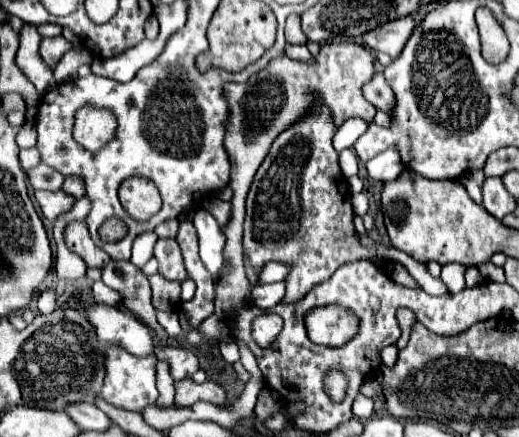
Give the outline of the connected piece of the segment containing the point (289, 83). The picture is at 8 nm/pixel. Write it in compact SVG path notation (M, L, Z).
M323 43L321 53L315 57L315 65L307 65L301 61L293 61L287 55L273 59L261 73L251 75L249 81L237 85L225 85L225 95L229 101L229 133L225 137L225 147L231 157L231 189L233 189L233 213L231 221L223 227L227 237L225 245L225 261L233 267L227 277L219 279L215 285L215 315L225 319L237 307L247 305L251 301L251 285L243 267L243 217L245 217L245 197L249 185L253 181L255 171L259 169L263 157L267 155L273 139L285 131L291 123L295 123L301 113L307 111L311 95L319 93L323 103L329 105L335 125L339 127L349 117L361 117L365 121L373 121L375 107L363 97L361 87L373 77L373 53L357 43Z

